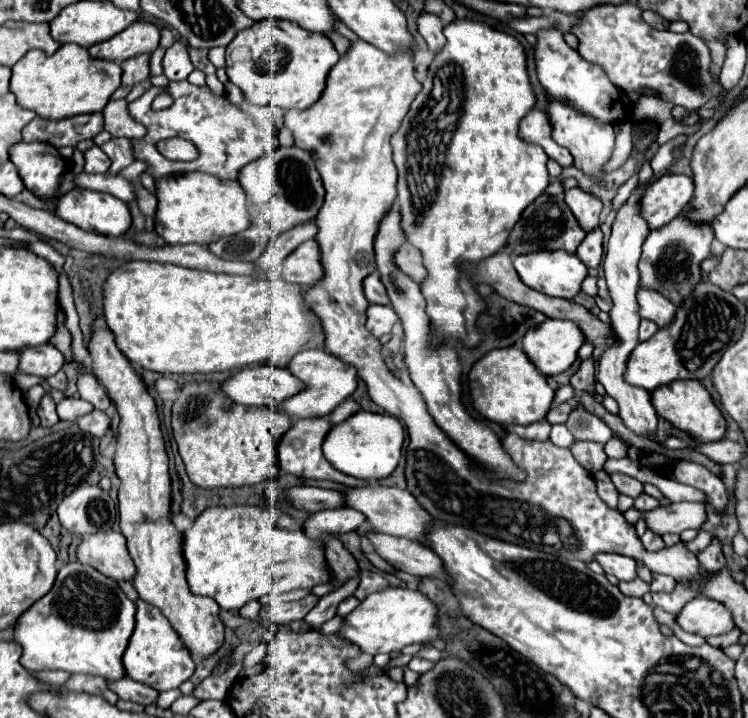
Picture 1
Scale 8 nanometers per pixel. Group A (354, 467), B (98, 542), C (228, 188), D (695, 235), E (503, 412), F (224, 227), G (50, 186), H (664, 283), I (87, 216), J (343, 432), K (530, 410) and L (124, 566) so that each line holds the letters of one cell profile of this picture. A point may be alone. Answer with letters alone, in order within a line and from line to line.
A J
B L
C F
D H
E K
G
I

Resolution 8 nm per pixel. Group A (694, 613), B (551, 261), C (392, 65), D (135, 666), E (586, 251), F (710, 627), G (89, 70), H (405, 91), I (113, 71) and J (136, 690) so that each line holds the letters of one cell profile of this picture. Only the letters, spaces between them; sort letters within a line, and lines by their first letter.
A F
B
C H
D
E
G I
J

